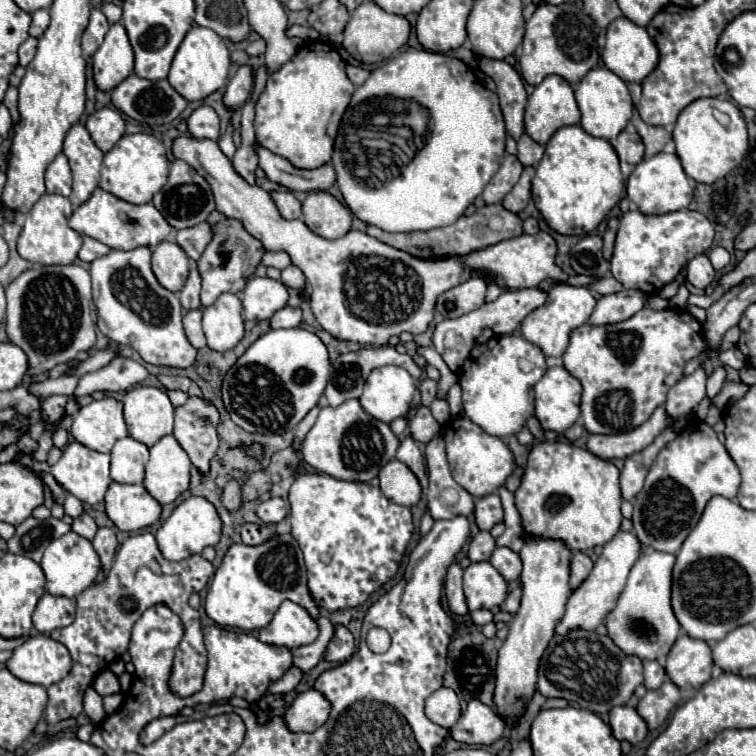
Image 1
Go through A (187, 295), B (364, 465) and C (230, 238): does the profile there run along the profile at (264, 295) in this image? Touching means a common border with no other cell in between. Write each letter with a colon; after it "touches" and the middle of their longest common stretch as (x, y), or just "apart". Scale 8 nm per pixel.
A: apart
B: apart
C: touches (244, 287)

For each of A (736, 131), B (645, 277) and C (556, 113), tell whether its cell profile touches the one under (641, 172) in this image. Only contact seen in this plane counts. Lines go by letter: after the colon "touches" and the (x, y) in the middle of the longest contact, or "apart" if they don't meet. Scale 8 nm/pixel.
A: touches (684, 169)
B: touches (657, 214)
C: apart

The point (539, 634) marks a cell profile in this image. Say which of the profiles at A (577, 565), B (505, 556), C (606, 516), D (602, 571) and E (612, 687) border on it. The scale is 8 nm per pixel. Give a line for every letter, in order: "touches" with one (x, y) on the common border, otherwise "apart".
A: touches (569, 572)
B: touches (521, 565)
C: touches (552, 537)
D: touches (563, 613)
E: touches (540, 660)

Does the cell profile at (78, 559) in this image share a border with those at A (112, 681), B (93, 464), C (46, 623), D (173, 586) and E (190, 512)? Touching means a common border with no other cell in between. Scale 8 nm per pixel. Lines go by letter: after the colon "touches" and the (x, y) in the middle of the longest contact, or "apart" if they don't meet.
A: apart
B: apart
C: touches (59, 595)
D: touches (86, 588)
E: apart

